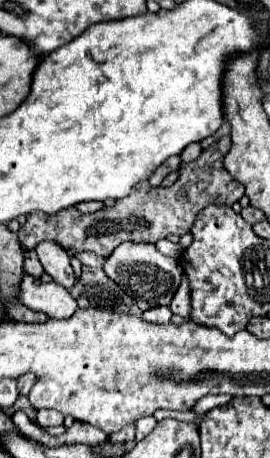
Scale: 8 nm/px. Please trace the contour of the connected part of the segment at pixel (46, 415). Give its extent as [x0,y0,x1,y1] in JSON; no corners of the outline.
[36,409,64,427]

